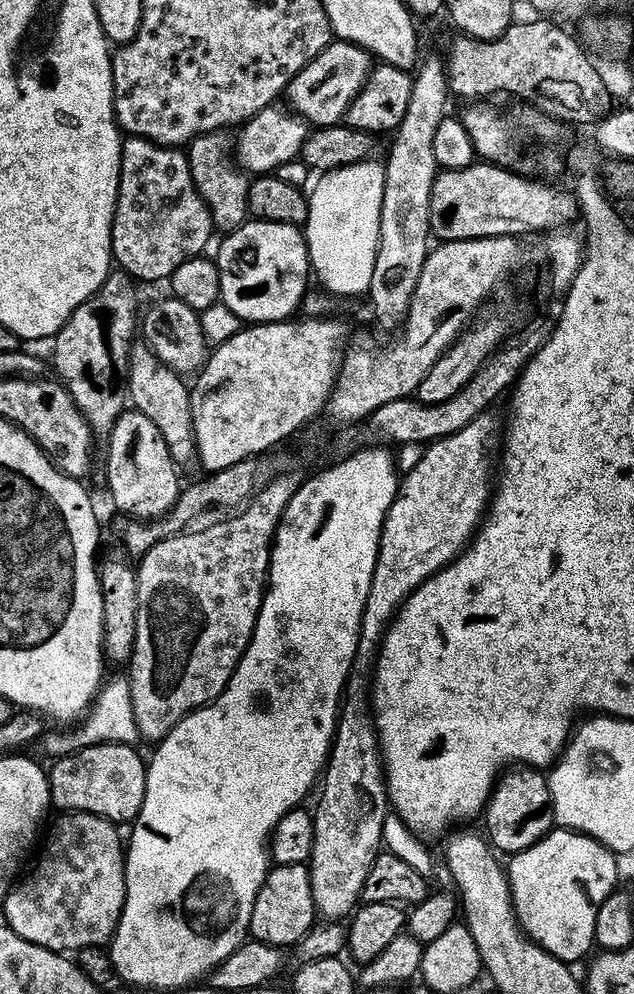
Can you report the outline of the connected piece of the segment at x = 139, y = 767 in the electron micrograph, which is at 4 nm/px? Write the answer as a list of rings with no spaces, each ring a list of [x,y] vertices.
[[[91,744],[85,748],[53,759],[47,769],[52,795],[51,807],[65,812],[85,812],[112,821],[117,826],[127,825],[142,810],[146,794],[145,757],[136,753],[130,744]]]

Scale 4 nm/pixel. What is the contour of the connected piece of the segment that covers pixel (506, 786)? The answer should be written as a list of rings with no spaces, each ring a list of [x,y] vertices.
[[[509,767],[497,779],[492,796],[482,813],[483,820],[488,827],[487,839],[497,853],[511,854],[534,846],[534,842],[541,840],[554,827],[552,795],[547,775],[538,768]]]

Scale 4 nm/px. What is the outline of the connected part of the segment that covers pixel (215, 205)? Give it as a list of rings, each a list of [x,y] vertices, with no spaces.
[[[227,131],[207,132],[188,141],[186,155],[194,186],[206,202],[212,219],[212,227],[217,233],[227,234],[248,223],[248,182],[249,173],[239,167],[234,159],[234,140]]]

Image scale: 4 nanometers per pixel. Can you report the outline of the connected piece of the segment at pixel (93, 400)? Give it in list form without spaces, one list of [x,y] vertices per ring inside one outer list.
[[[113,270],[102,282],[102,286],[98,286],[98,290],[90,298],[86,298],[86,302],[82,302],[82,306],[78,306],[74,310],[74,314],[70,314],[70,318],[56,333],[54,340],[54,350],[50,357],[50,364],[56,367],[55,375],[58,377],[59,383],[70,394],[70,398],[78,406],[78,410],[86,418],[86,422],[90,426],[93,437],[107,438],[114,430],[114,422],[118,422],[118,418],[129,403],[128,398],[128,356],[132,352],[134,337],[138,332],[138,312],[136,316],[137,299],[137,281],[133,280],[127,272],[123,270]]]

